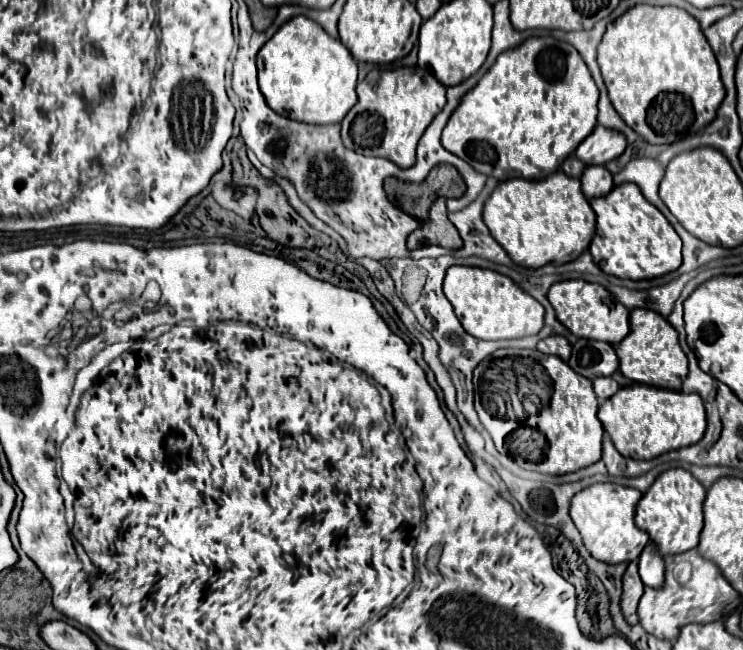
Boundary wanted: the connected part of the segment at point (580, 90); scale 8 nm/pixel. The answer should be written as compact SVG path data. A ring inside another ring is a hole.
M530 37L520 47L500 53L492 69L480 79L480 83L470 89L456 111L452 113L448 125L442 133L442 145L472 165L478 173L506 181L512 177L524 179L544 179L556 173L576 145L592 133L598 117L598 89L588 73L580 53L572 49L566 41L554 37Z

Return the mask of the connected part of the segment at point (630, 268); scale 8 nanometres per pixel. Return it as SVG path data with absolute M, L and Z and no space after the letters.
M618 185L608 197L590 203L596 213L596 235L590 243L590 253L606 275L640 281L672 273L682 265L682 239L636 185Z

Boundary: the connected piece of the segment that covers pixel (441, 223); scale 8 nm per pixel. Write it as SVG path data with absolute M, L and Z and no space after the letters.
M444 197L436 199L430 209L430 219L410 235L414 245L440 245L446 249L460 249L462 239L456 227L448 221Z

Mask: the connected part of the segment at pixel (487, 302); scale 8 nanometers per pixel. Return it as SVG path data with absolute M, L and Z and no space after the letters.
M452 265L444 277L444 295L452 303L462 327L478 339L522 339L536 335L544 325L544 307L510 277L490 269Z

